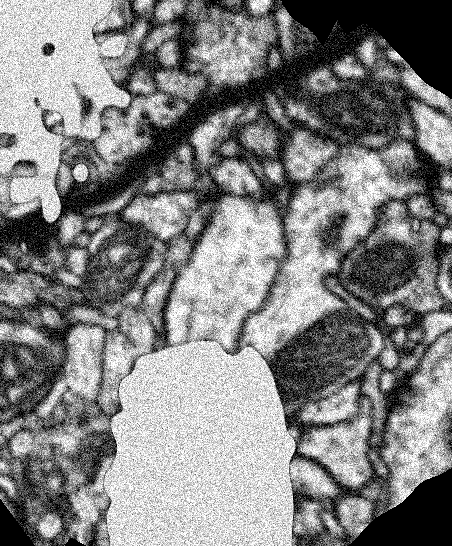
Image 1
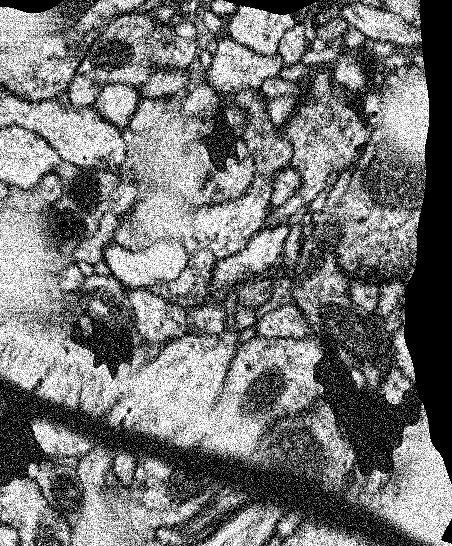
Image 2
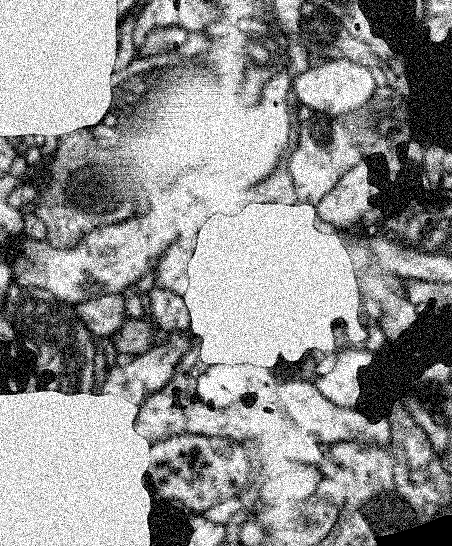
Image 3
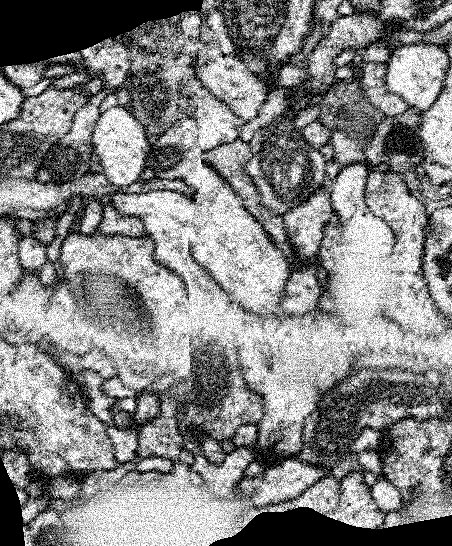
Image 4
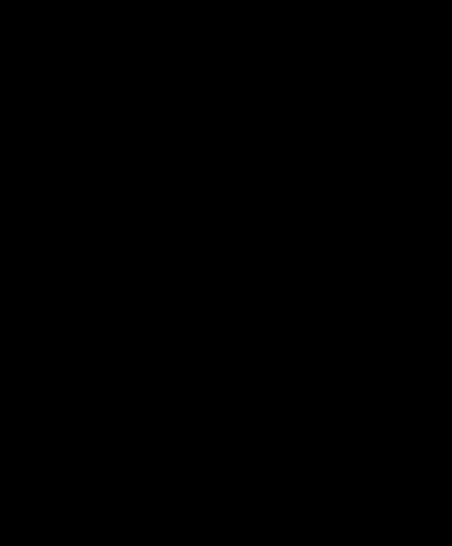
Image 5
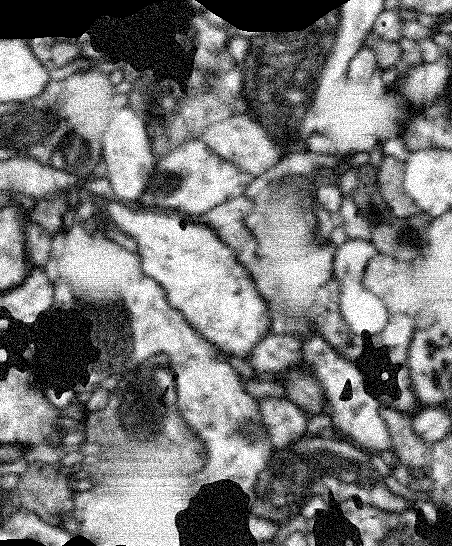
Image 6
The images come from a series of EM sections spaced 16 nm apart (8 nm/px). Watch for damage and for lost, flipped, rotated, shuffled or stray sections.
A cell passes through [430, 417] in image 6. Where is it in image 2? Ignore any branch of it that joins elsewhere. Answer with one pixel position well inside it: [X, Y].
[286, 186]

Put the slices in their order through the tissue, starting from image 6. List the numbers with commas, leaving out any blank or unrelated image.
6, 3, 4, 1, 2

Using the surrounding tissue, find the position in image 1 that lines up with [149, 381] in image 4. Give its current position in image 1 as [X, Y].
[370, 328]

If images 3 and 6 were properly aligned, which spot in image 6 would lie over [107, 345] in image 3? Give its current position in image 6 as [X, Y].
[315, 424]

